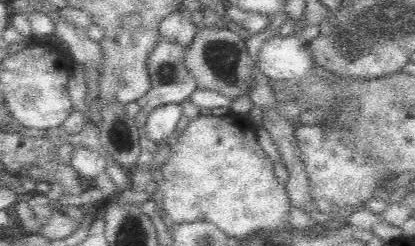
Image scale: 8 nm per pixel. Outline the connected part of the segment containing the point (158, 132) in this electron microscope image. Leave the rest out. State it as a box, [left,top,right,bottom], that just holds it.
[145,103,182,143]

